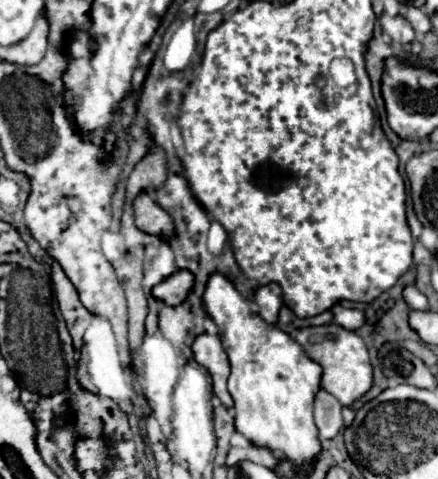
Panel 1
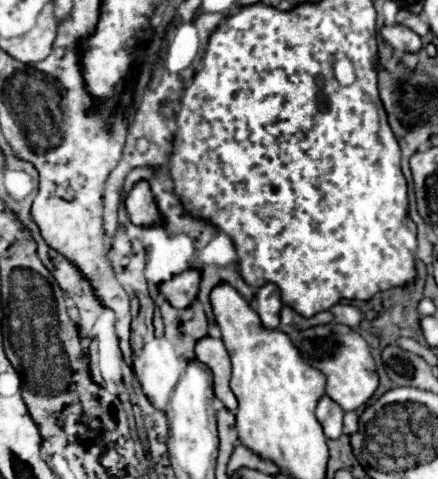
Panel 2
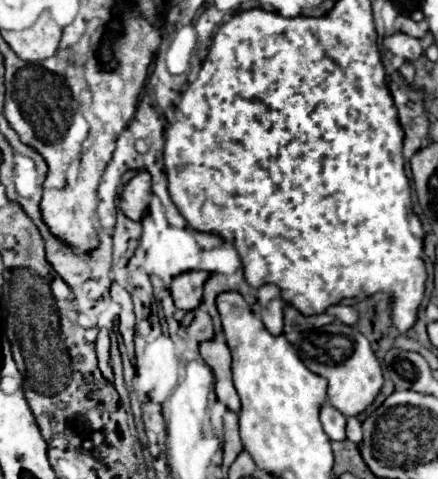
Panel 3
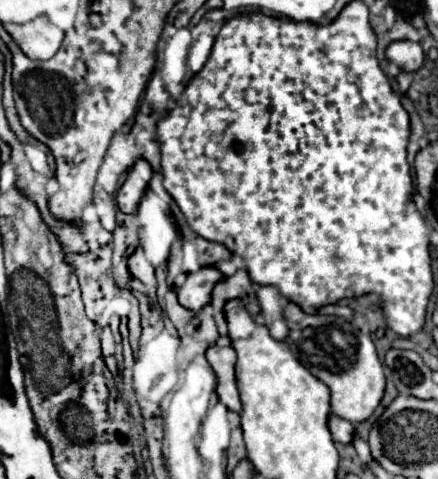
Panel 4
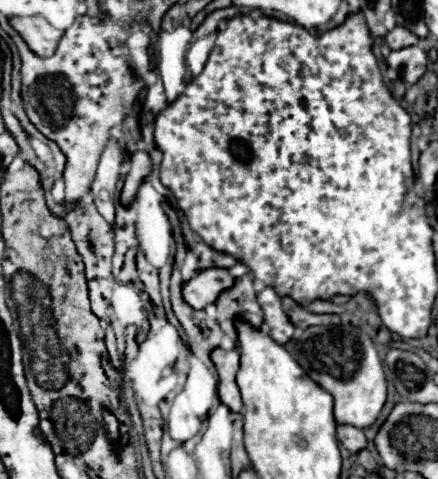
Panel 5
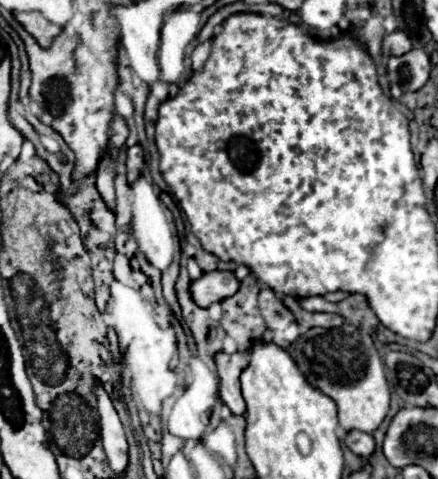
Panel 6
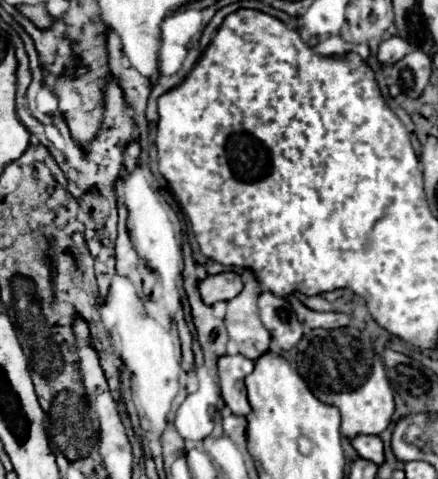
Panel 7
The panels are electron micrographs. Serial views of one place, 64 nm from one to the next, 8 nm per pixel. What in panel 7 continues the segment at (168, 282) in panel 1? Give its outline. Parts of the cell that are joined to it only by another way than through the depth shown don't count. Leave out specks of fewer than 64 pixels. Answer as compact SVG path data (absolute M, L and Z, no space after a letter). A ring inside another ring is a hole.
M222 272L222 274L214 274L214 276L206 276L204 280L200 280L198 290L200 296L204 300L204 304L212 306L218 300L232 300L234 296L238 296L242 292L242 278L236 272Z

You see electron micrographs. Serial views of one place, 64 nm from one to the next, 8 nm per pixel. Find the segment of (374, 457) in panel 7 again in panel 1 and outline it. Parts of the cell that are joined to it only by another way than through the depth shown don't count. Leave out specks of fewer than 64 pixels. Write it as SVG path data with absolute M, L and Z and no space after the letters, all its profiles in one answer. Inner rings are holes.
M324 388L316 392L314 418L320 438L334 438L344 428L342 406L330 392L324 392Z

